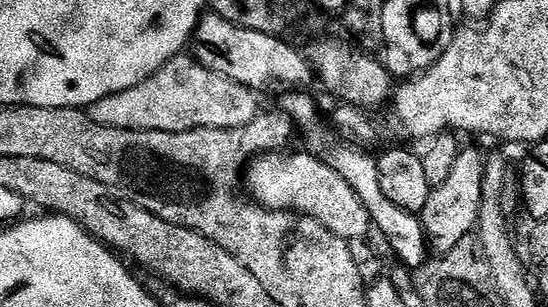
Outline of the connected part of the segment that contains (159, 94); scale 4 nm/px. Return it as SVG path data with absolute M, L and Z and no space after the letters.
M190 54L176 55L157 73L133 89L113 93L86 108L97 125L126 131L192 131L193 129L237 129L249 125L260 114L256 92L216 71L205 69Z

